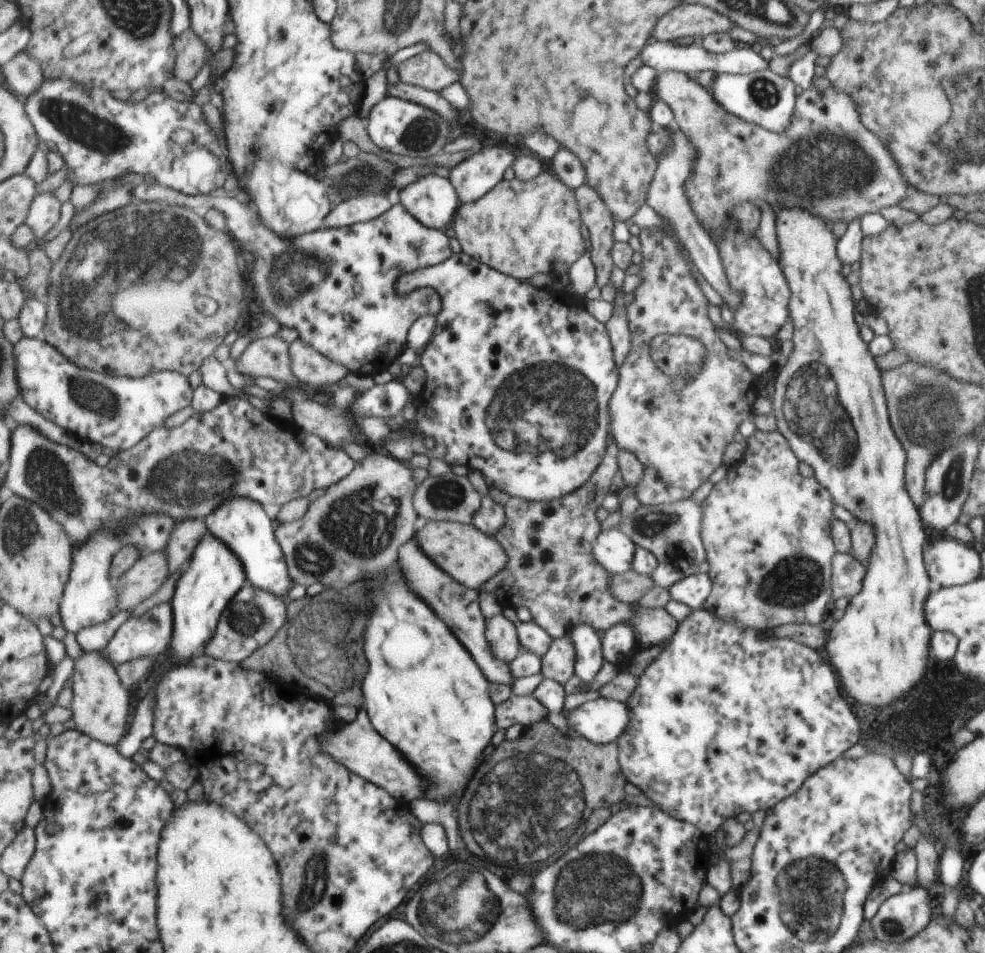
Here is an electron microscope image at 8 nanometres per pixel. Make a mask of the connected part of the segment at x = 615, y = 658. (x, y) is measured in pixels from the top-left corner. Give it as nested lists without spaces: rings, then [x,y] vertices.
[[[617,623],[608,628],[600,639],[602,658],[619,666],[622,659],[630,654],[634,640],[634,630],[629,623]]]

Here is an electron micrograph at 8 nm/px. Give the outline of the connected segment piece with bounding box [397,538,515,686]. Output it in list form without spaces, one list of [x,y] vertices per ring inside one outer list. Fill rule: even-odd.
[[[408,540],[400,548],[400,558],[397,562],[400,570],[404,573],[404,580],[418,597],[421,597],[435,612],[441,620],[455,633],[455,636],[469,649],[473,658],[480,665],[481,670],[491,683],[507,683],[512,686],[513,678],[510,663],[499,660],[493,656],[486,637],[486,618],[479,606],[478,589],[470,589],[457,582],[448,572],[445,572],[437,563],[434,563],[418,540]]]

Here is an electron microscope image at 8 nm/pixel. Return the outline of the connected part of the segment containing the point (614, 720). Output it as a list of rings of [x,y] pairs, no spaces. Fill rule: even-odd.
[[[597,697],[570,712],[563,712],[567,726],[593,743],[613,743],[625,730],[631,715],[627,704]]]

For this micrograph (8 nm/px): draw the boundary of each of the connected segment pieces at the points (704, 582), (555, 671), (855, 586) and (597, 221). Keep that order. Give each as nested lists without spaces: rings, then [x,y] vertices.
[[[695,573],[687,575],[667,589],[670,600],[682,602],[692,609],[702,606],[709,594],[711,585],[711,579],[705,573]]]
[[[569,636],[552,639],[549,648],[540,657],[540,673],[543,679],[551,679],[560,685],[573,674],[573,644]]]
[[[837,553],[832,558],[832,593],[834,600],[845,596],[850,599],[862,587],[866,567],[847,553]]]
[[[587,182],[574,191],[581,213],[581,222],[589,233],[591,250],[588,254],[596,274],[594,284],[600,289],[603,285],[609,284],[611,268],[614,266],[610,255],[614,245],[611,236],[614,220],[604,200],[601,200],[600,193]]]

